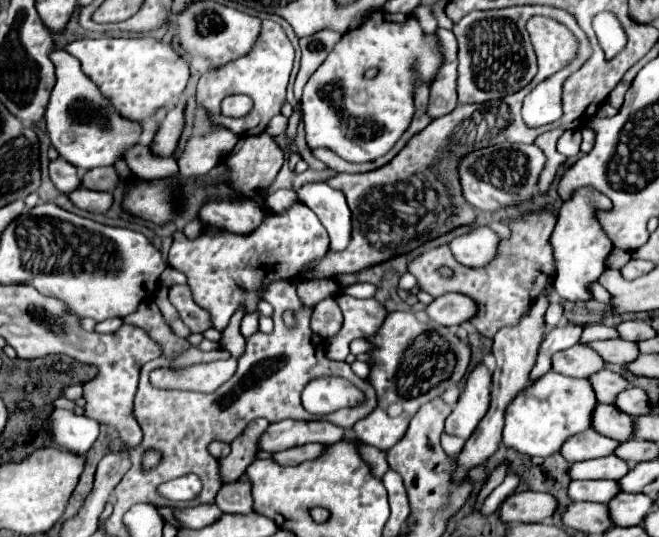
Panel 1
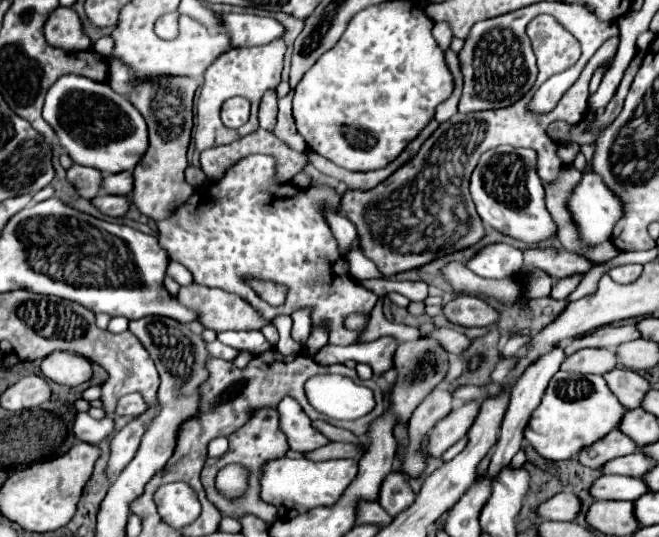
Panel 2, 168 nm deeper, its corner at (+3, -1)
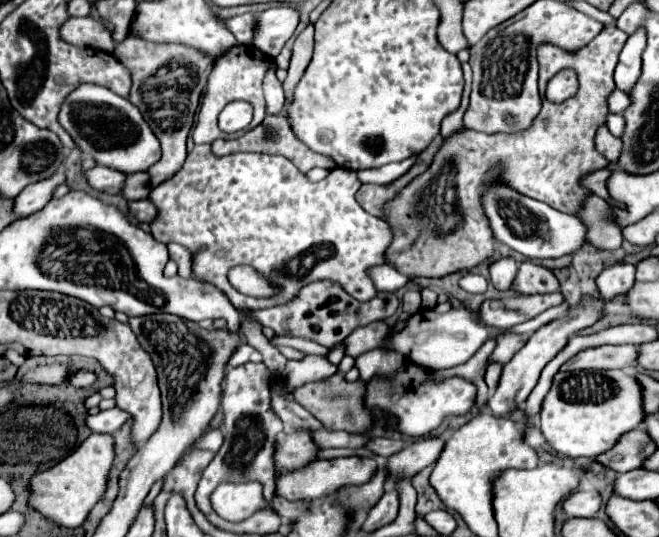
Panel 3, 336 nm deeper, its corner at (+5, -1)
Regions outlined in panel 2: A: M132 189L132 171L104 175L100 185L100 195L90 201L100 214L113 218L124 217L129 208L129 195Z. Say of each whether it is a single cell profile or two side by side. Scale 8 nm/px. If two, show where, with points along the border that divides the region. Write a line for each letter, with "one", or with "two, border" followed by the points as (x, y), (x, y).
A: two, border (100, 195), (120, 194), (128, 196)

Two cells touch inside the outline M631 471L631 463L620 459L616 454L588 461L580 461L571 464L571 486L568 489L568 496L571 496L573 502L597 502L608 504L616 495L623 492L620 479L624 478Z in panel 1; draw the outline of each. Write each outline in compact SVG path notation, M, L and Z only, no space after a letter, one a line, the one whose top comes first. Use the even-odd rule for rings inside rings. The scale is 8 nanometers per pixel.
M613 454L572 463L570 474L573 480L610 479L619 481L629 471L631 471L631 463Z
M610 479L572 480L568 496L573 502L597 502L608 504L623 492L620 482Z

